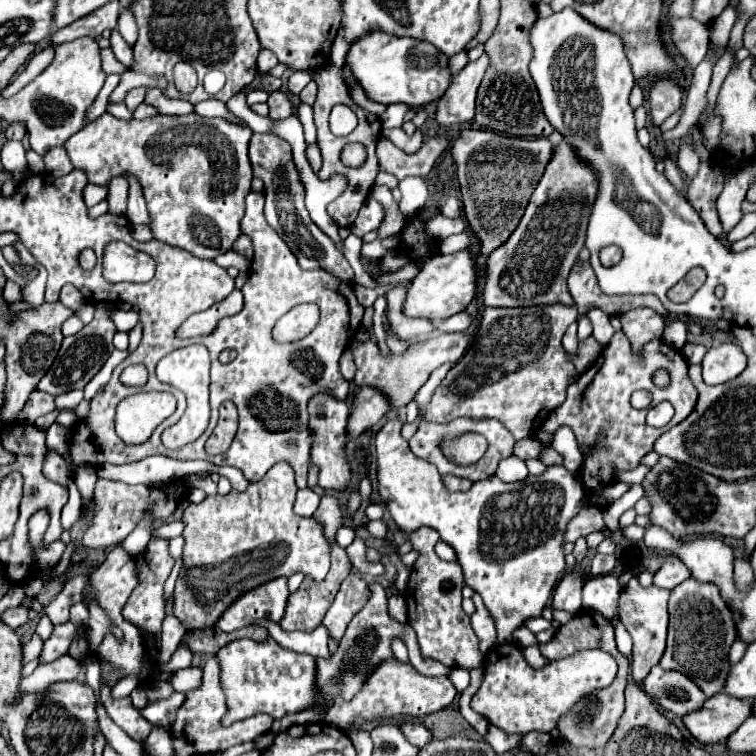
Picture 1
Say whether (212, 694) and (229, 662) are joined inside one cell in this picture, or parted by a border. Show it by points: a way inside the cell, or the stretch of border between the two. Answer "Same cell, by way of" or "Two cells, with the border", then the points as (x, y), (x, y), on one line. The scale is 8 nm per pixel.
Two cells, with the border (214, 657), (219, 663), (221, 688), (228, 706), (228, 711), (221, 720), (221, 725), (223, 727), (230, 727), (232, 723), (244, 719)

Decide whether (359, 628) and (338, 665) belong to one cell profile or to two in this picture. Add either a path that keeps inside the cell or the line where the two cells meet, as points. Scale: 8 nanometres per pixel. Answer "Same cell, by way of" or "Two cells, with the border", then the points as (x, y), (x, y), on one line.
Same cell, by way of (348, 640), (337, 662)

